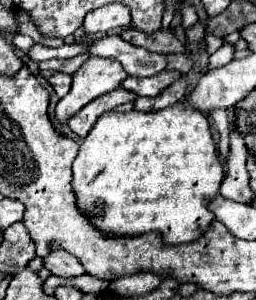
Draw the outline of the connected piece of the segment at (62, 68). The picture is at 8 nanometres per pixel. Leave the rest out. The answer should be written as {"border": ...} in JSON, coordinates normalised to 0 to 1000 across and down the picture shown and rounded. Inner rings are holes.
{"border":[[[309,180],[309,187],[262,193],[262,200],[176,200],[176,207],[152,207],[152,227],[160,233],[223,233],[223,240],[254,240],[254,247],[293,247],[340,193],[348,193],[340,180]]]}

